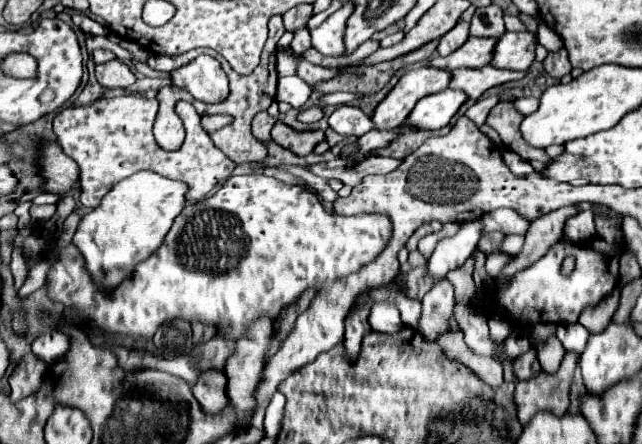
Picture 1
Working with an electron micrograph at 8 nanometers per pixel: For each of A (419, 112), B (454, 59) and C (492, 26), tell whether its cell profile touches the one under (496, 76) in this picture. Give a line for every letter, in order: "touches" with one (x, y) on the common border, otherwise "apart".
A: touches (460, 90)
B: touches (470, 68)
C: apart

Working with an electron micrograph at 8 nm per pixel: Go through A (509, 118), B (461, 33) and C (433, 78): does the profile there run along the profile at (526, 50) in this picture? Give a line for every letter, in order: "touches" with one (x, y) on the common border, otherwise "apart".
A: apart
B: apart
C: apart

